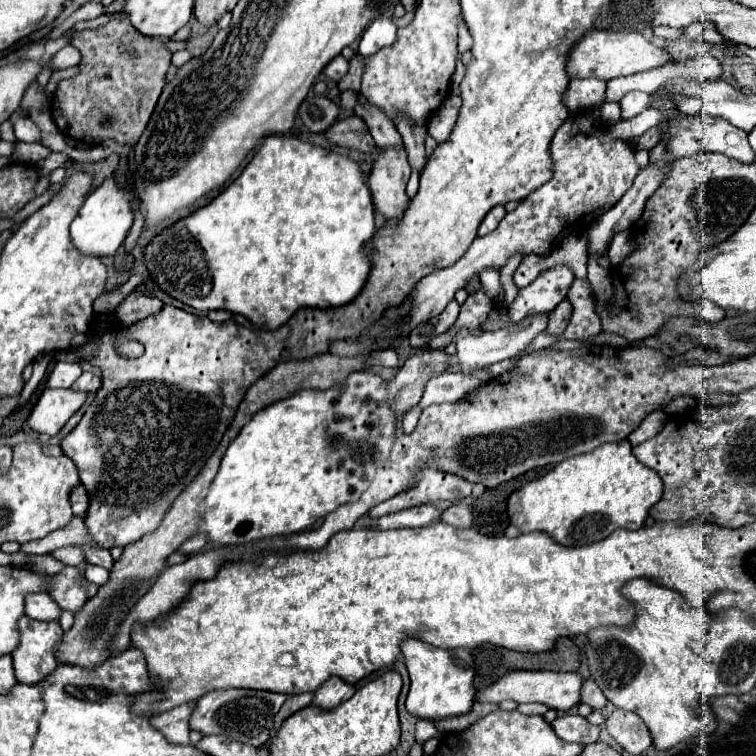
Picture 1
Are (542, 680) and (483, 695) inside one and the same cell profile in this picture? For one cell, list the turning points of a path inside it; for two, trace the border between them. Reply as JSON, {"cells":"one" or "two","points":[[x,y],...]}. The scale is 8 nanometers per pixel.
{"cells":"one","points":[[517,683],[495,689]]}

